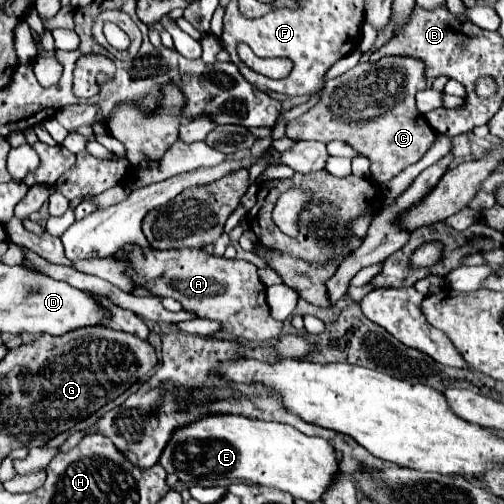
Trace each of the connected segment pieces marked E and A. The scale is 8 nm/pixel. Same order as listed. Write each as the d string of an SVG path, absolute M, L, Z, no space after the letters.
M209 415L177 429L159 463L183 483L227 487L233 481L247 481L287 491L309 503L321 501L339 473L339 459L329 441L307 437L285 423L257 421L241 415Z
M123 245L123 261L127 261L125 275L133 279L135 287L153 291L157 297L177 299L185 311L203 319L217 319L223 323L223 331L233 333L245 341L265 343L277 339L283 323L269 315L265 299L265 285L259 281L257 267L247 261L227 261L225 257L205 253L203 249L153 249L139 245Z

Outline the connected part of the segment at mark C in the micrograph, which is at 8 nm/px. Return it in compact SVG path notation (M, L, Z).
M385 57L379 63L369 61L357 63L353 69L325 83L325 93L321 91L319 101L307 113L287 123L285 137L293 141L321 141L321 143L329 143L333 139L345 141L369 157L371 175L383 185L391 181L395 175L399 175L405 167L417 163L435 141L435 131L427 125L425 117L421 119L415 107L415 93L425 89L423 71L425 65L419 59L411 57Z

